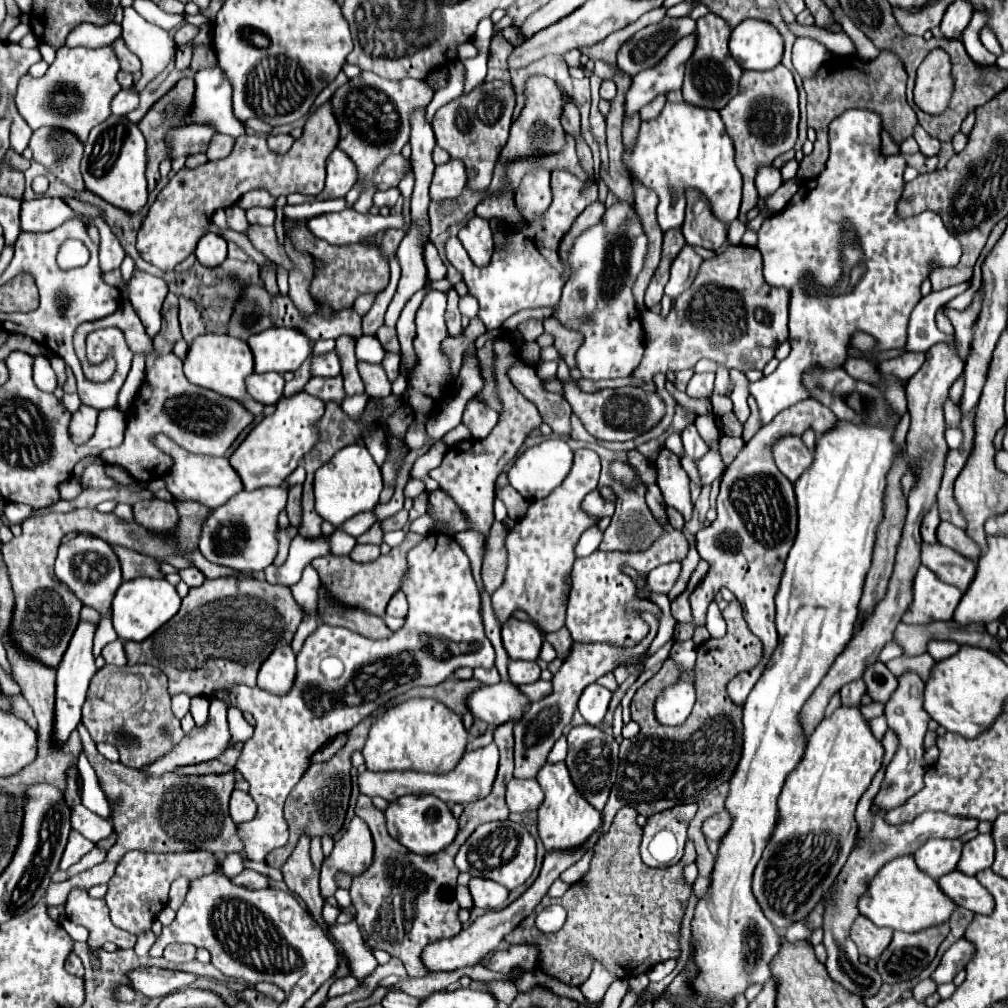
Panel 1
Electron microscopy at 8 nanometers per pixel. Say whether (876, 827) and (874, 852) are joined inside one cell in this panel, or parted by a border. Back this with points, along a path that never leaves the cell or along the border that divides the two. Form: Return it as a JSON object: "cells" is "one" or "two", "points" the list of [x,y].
{"cells":"one","points":[[874,840]]}

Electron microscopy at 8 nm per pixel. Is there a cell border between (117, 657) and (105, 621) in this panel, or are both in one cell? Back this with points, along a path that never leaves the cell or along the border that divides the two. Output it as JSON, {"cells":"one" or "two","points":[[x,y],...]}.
{"cells":"two","points":[[101,655],[101,651],[104,649],[104,646],[106,646],[106,644],[109,644],[110,642],[116,641],[119,637]]}

